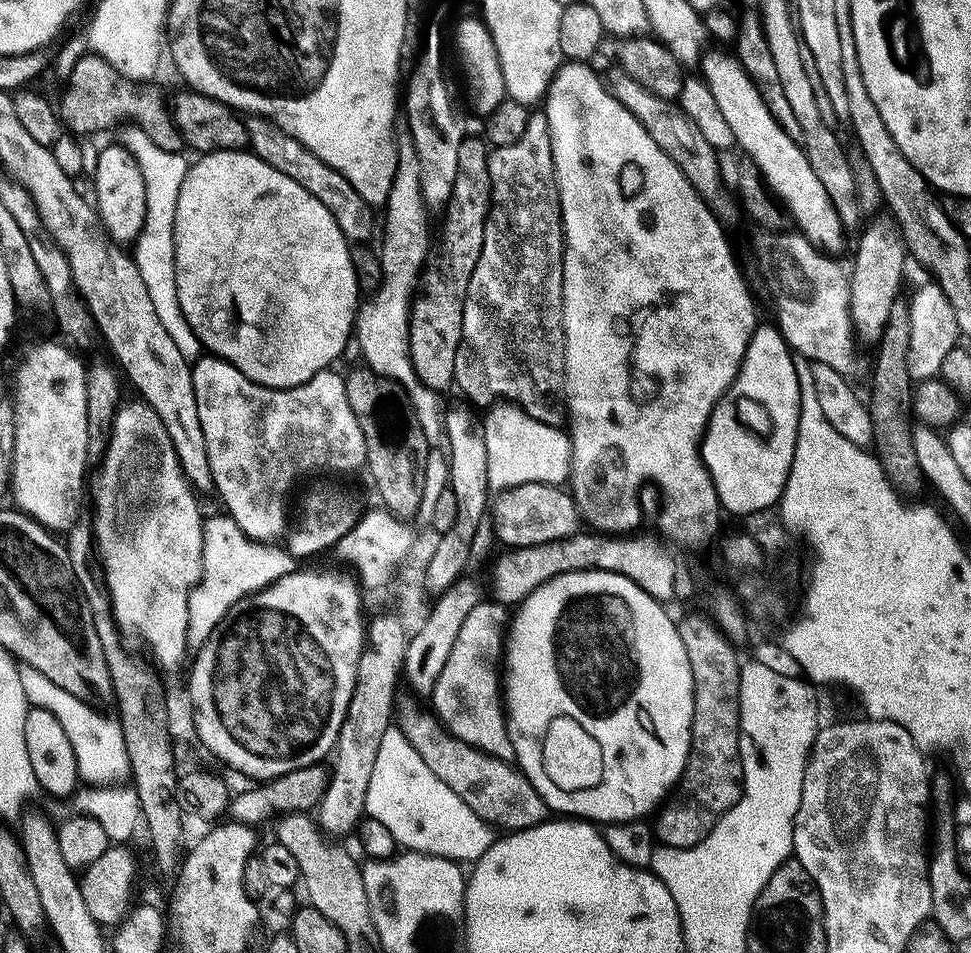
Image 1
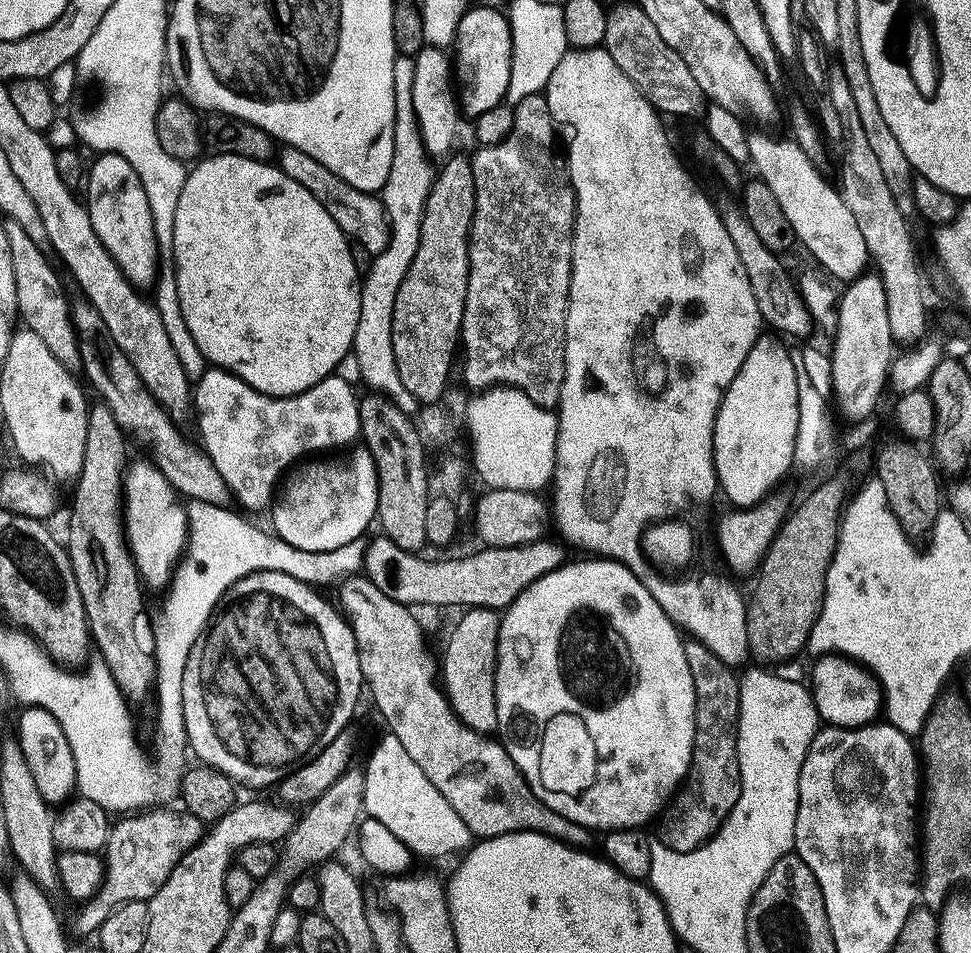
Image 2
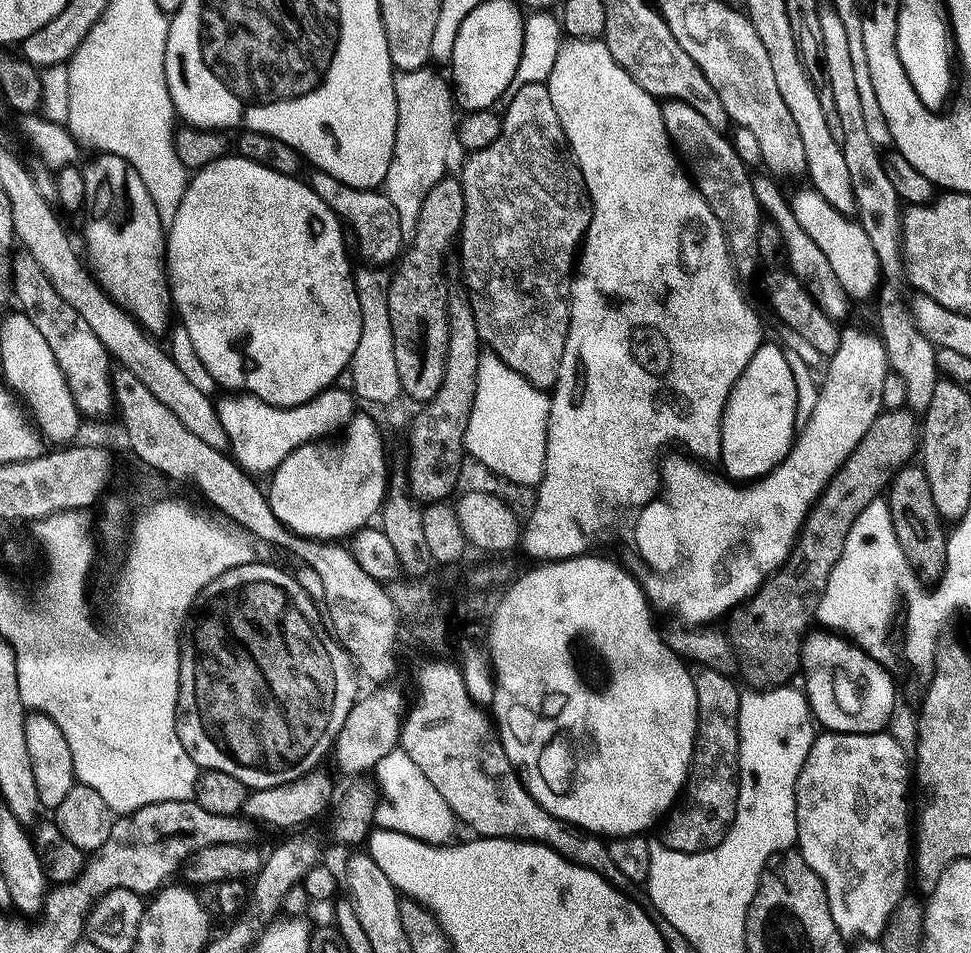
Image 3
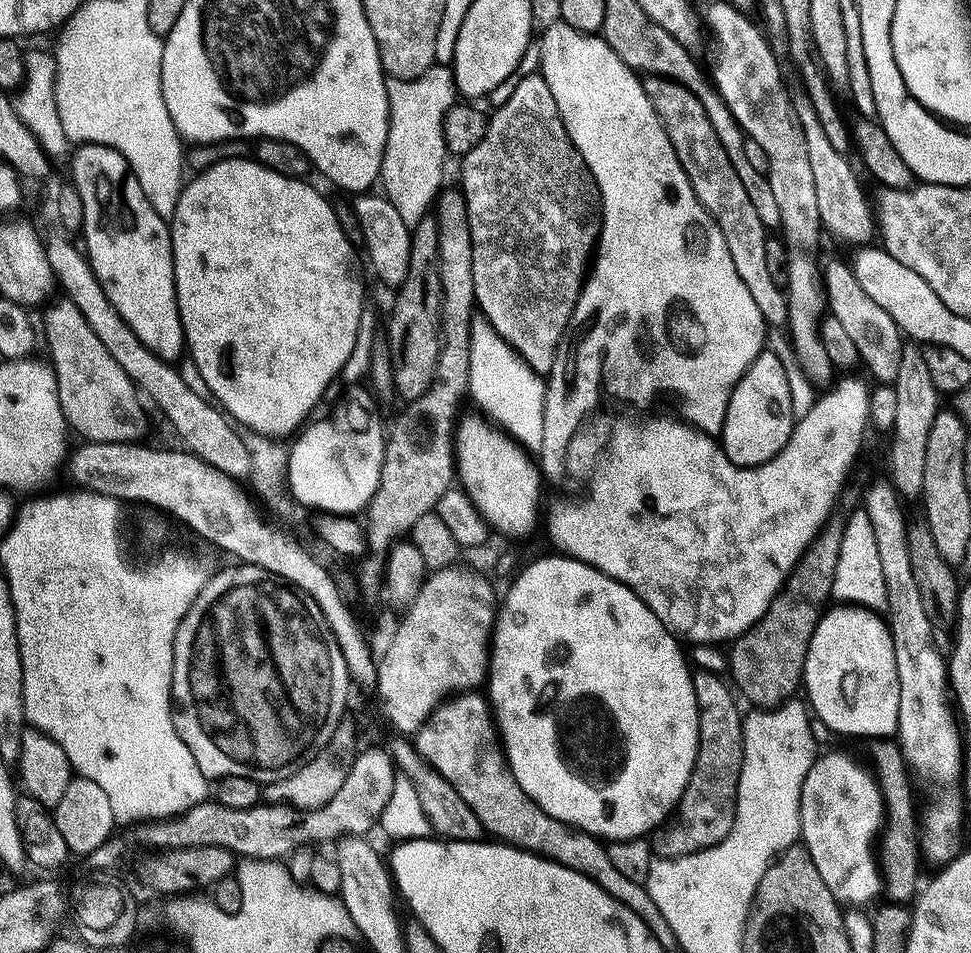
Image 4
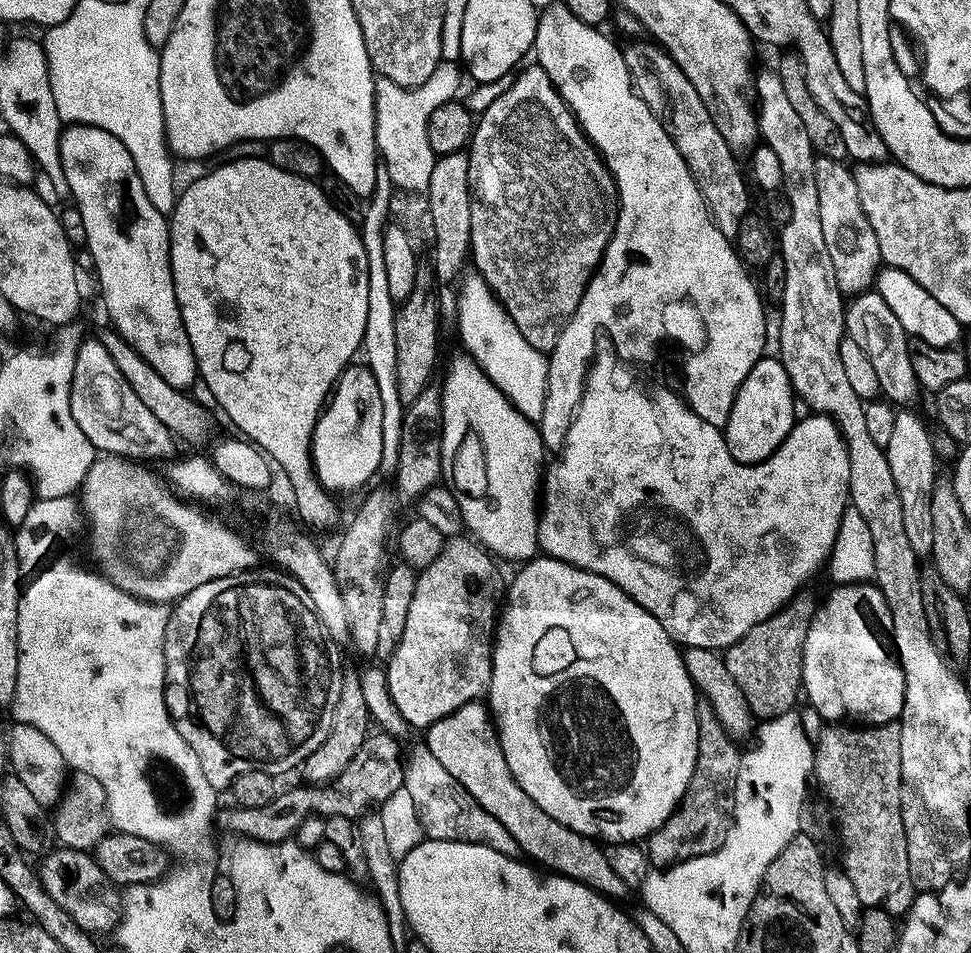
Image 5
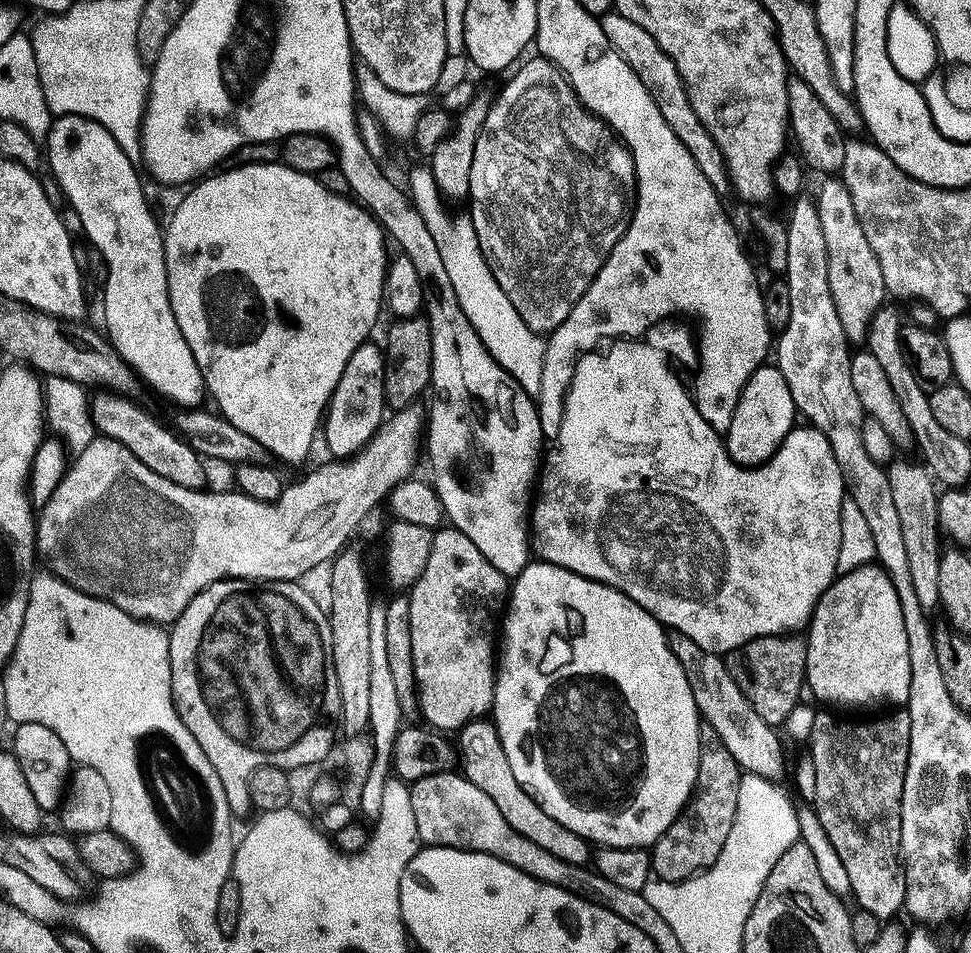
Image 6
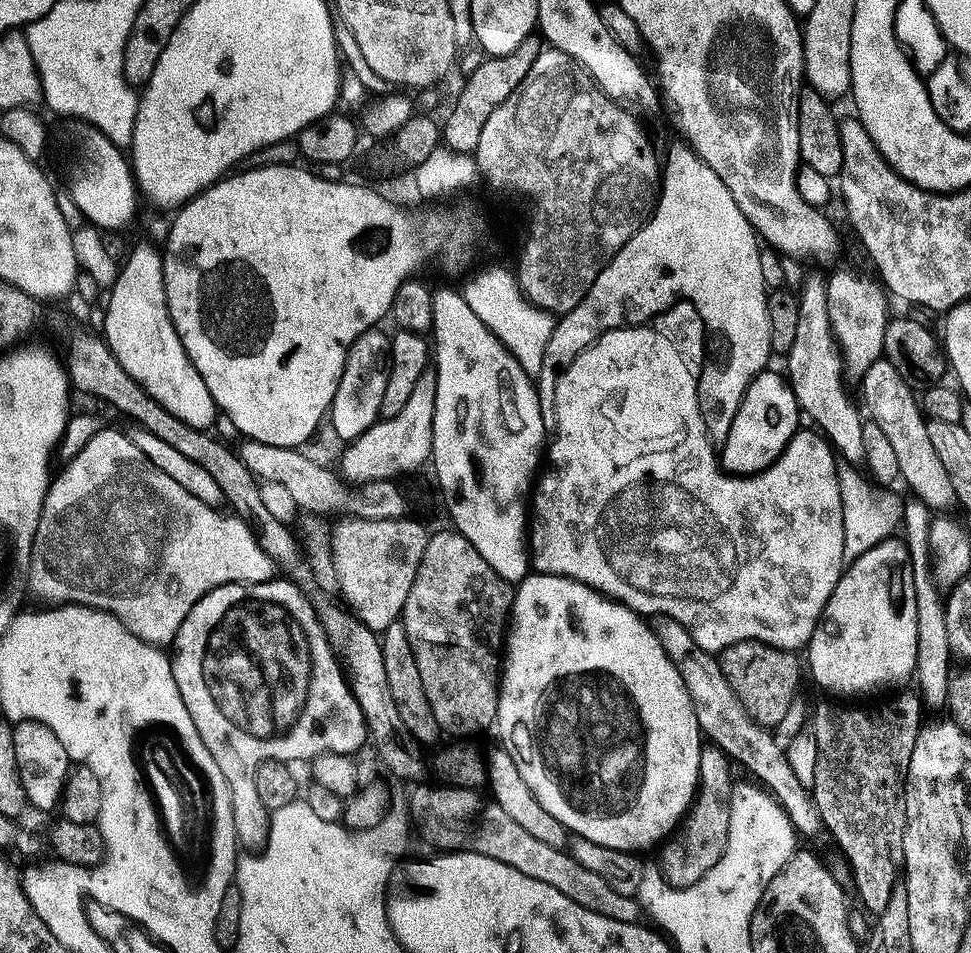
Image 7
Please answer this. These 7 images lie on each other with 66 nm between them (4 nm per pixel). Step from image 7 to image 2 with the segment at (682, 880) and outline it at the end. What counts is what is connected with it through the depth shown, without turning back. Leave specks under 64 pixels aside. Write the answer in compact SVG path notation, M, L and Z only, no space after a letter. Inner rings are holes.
M689 639L684 649L696 687L694 754L688 777L658 820L659 843L675 852L693 852L703 848L724 827L734 806L738 806L738 798L742 798L742 770L738 754L741 677L714 658L714 654L710 654L710 650L697 640Z

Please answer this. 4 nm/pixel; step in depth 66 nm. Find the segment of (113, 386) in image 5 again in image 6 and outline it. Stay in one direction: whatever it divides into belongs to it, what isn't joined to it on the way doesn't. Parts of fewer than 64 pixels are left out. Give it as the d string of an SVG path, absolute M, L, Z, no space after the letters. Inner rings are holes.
M93 395L90 400L91 418L95 431L103 439L113 440L126 446L126 450L130 450L130 454L134 454L134 458L138 458L142 466L150 466L154 474L162 474L162 478L178 486L195 492L205 487L204 483L208 480L208 472L204 469L205 461L187 440L181 438L170 428L168 430L164 425L159 424L146 409L139 408L141 405L137 401L129 400L127 396L96 395Z

